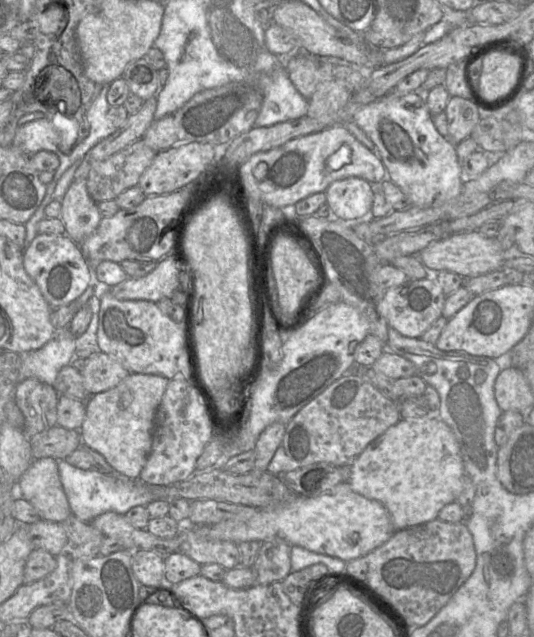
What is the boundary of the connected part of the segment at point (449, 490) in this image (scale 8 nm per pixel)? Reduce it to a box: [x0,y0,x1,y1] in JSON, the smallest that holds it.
[348,415,465,531]

